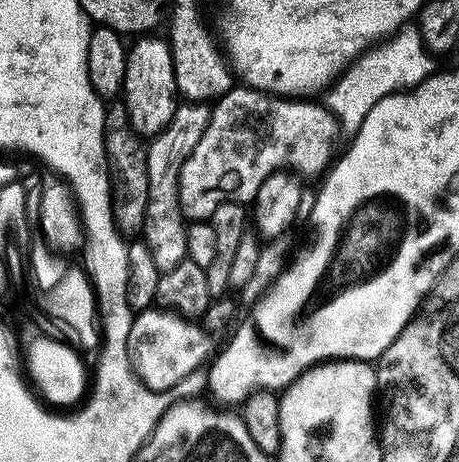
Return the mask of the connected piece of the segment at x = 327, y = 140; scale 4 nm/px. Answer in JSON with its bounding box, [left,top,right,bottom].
[178,85,340,220]

